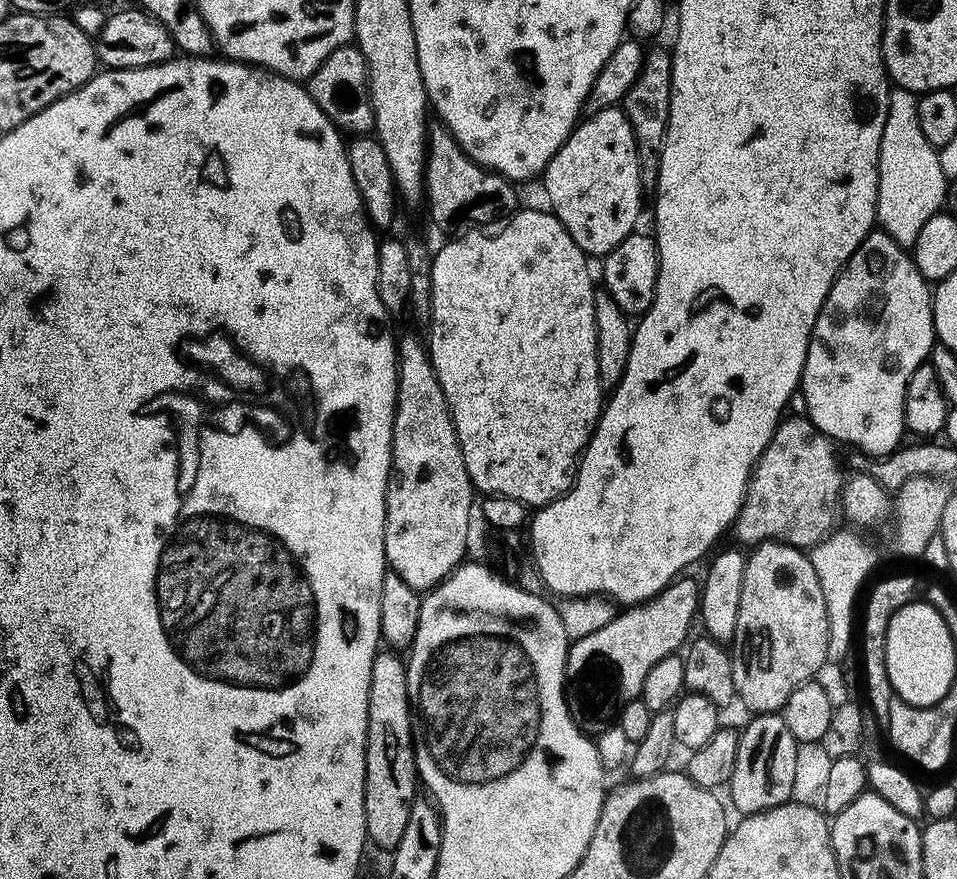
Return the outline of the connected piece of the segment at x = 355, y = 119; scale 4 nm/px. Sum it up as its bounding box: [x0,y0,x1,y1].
[306,43,375,134]

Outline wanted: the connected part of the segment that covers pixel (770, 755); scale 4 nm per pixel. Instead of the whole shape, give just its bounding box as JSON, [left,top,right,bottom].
[730,714,798,816]

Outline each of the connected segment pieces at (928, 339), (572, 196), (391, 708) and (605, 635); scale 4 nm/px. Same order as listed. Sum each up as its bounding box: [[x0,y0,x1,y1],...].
[[799,230,937,457],[542,107,646,258],[364,651,418,850],[566,578,700,734]]

